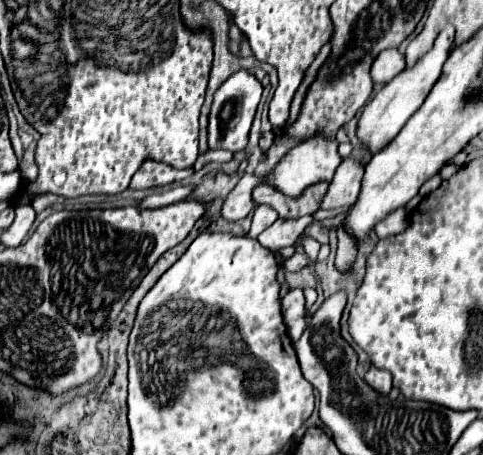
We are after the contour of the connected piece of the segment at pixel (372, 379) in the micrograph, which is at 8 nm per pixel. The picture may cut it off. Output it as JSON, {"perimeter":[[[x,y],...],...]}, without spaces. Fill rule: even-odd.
{"perimeter":[[[374,365],[368,369],[368,373],[366,373],[364,379],[366,379],[366,383],[372,389],[376,389],[382,395],[388,395],[390,389],[392,389],[392,377],[390,377],[390,373],[388,371],[382,371],[382,369],[374,367]]]}

